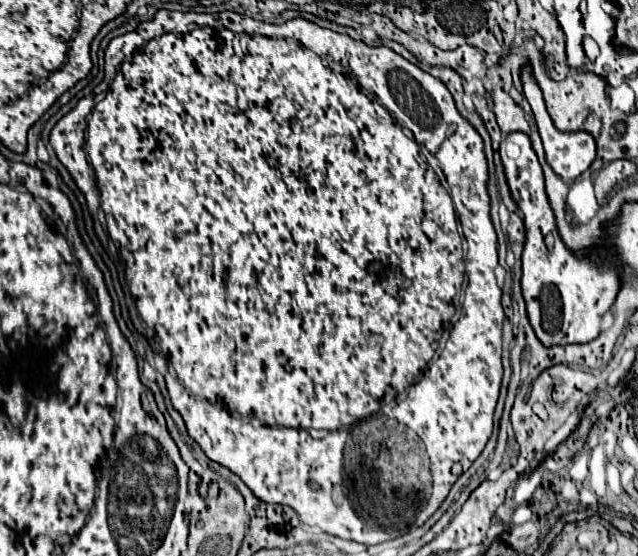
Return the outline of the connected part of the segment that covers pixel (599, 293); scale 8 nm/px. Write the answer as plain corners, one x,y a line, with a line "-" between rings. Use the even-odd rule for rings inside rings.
519,131
509,133
501,141
499,153
501,153
501,163
503,163
503,169
505,169
507,185
511,189
511,197
517,203
517,209
521,211
521,217
523,217
523,223
525,223
521,291
523,291
523,297
525,297
531,327
533,327
537,339
545,347
569,345
569,343
587,343
587,341
591,341
599,335
601,317
611,309
611,305
615,301
615,295
617,295
617,289
619,289
619,273
613,267
607,267
605,263
593,263
589,259
577,259
565,249
559,233
555,229
553,209
547,201
547,193
545,193
545,185
543,185
543,169
537,161
537,155
531,147
529,137
525,133
519,133

